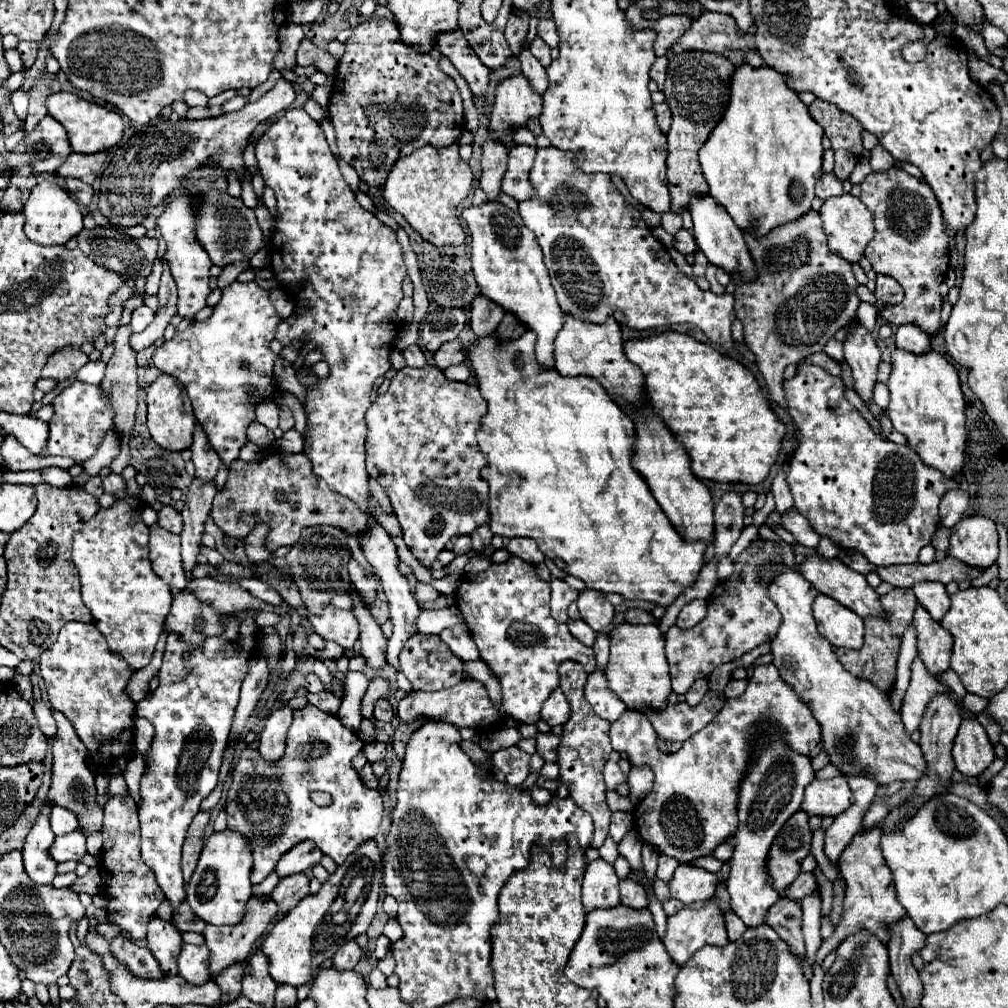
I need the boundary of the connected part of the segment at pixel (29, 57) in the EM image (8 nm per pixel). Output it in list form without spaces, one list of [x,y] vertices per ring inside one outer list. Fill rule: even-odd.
[[[21,41],[17,45],[17,51],[21,55],[21,61],[23,61],[23,67],[29,69],[37,57],[37,43],[35,41]]]

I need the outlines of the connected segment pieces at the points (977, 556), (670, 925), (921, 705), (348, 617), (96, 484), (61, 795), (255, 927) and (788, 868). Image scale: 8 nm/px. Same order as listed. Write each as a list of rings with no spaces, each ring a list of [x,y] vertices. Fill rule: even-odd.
[[[983,515],[963,517],[953,527],[947,555],[971,567],[987,569],[997,561],[997,541],[997,529],[991,519]]]
[[[705,901],[701,907],[685,905],[679,913],[675,913],[667,919],[667,931],[665,931],[663,943],[665,943],[665,949],[671,955],[671,959],[681,967],[693,957],[693,953],[699,947],[705,947],[705,945],[723,947],[723,945],[727,945],[729,939],[727,939],[727,931],[725,931],[723,911],[713,901]]]
[[[919,657],[915,659],[911,671],[913,671],[911,683],[909,683],[909,689],[905,693],[901,713],[899,713],[907,733],[913,733],[919,727],[921,715],[925,711],[925,705],[929,703],[929,697],[935,697],[935,693],[953,693],[947,685],[939,683],[935,677],[931,677],[927,673],[927,669]]]
[[[327,605],[321,615],[309,613],[313,629],[327,641],[335,641],[343,649],[351,649],[359,637],[359,623],[351,611]]]
[[[93,475],[85,485],[83,485],[83,489],[87,491],[87,493],[91,493],[93,497],[101,497],[103,495],[103,487],[101,487],[101,477],[99,475]]]
[[[51,709],[51,715],[57,721],[57,735],[53,737],[53,775],[51,775],[49,801],[73,809],[73,813],[77,813],[79,817],[81,831],[99,831],[103,811],[95,803],[97,797],[95,777],[93,777],[93,769],[85,765],[85,747],[81,745],[81,739],[77,737],[71,721],[67,721],[67,717],[61,711]]]
[[[253,895],[246,903],[245,917],[237,923],[237,925],[207,925],[203,935],[205,935],[205,945],[209,949],[213,949],[213,955],[211,955],[211,977],[219,975],[223,969],[239,963],[239,961],[245,961],[253,947],[255,947],[255,941],[267,931],[271,919],[277,915],[277,905],[273,901],[268,901],[269,895]],[[259,907],[259,911],[253,911],[254,908]]]
[[[799,809],[781,827],[769,849],[767,865],[779,895],[783,895],[783,889],[799,875],[801,861],[811,853],[811,827],[807,821],[809,815]]]

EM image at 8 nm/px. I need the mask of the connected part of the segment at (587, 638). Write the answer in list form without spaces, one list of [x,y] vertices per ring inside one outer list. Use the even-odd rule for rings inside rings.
[[[569,621],[567,627],[569,627],[569,631],[571,631],[583,645],[593,645],[593,643],[595,643],[597,633],[595,633],[585,621]]]

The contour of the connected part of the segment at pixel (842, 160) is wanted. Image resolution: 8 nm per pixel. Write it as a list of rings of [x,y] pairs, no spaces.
[[[815,99],[809,105],[809,111],[815,117],[815,121],[821,123],[821,127],[825,129],[825,135],[829,137],[831,147],[835,151],[833,173],[839,179],[847,179],[863,153],[861,123],[853,119],[849,113],[837,109],[837,105],[831,105],[823,99]]]

